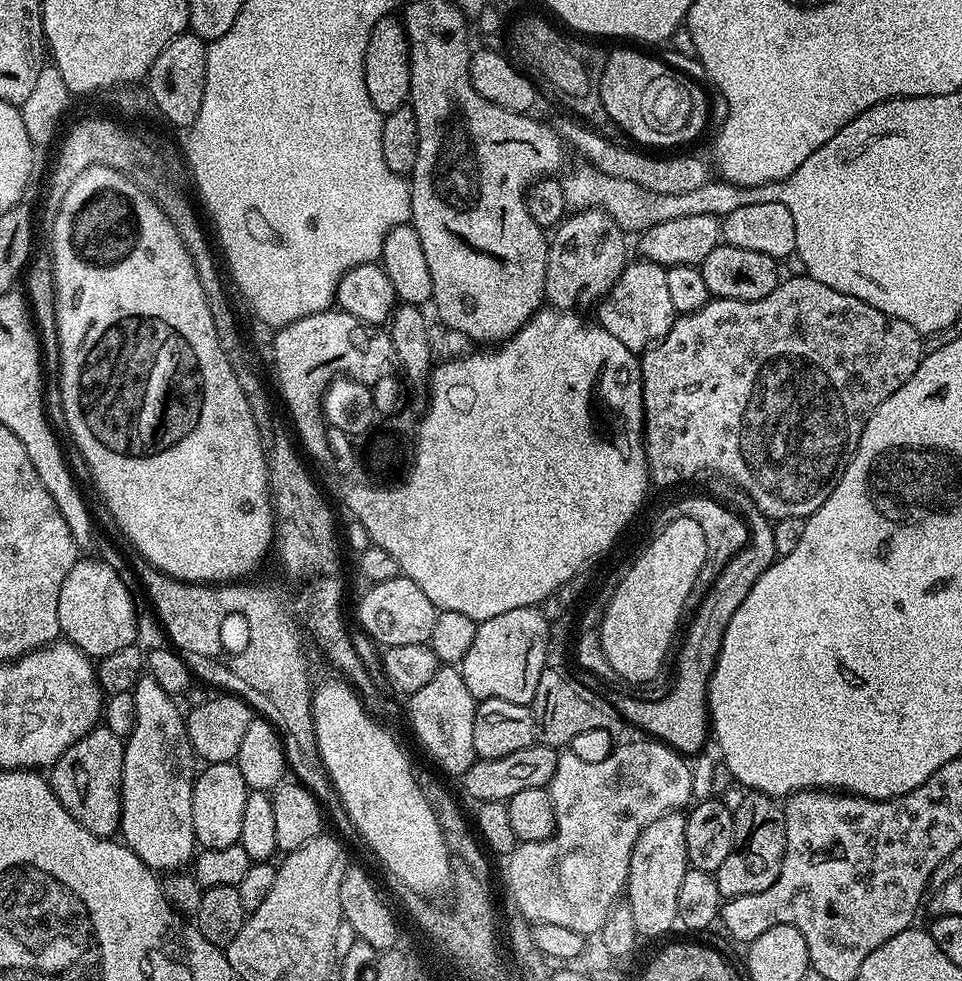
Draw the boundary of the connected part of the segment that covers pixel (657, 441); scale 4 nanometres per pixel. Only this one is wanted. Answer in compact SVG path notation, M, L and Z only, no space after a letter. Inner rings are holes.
M807 274L794 276L785 279L777 284L776 289L766 298L761 300L717 300L709 299L706 306L702 306L693 312L685 312L677 315L672 321L672 328L657 340L650 348L644 349L639 357L640 365L640 385L642 386L642 398L644 399L644 431L646 433L646 443L644 454L648 461L648 475L651 483L656 484L676 484L679 480L688 480L695 472L700 472L703 468L709 468L712 472L717 472L720 476L725 476L732 484L737 484L746 495L749 496L751 507L762 510L764 515L773 521L788 518L790 516L812 516L822 502L834 490L834 486L840 481L840 476L844 472L844 467L848 464L854 453L858 442L862 438L862 430L866 426L869 416L860 416L862 412L862 394L864 392L889 392L894 394L906 383L918 370L920 361L925 355L926 347L922 341L922 333L914 330L910 322L902 322L902 318L890 318L882 314L882 310L874 310L866 302L854 298L850 294L842 294L838 290L830 290L830 286L822 286L814 278ZM803 312L813 312L820 316L816 320L816 325L812 328L812 337L808 344L796 344L792 336L788 336L788 320L795 316L800 316ZM852 414L858 416L856 424L858 430L854 438L850 438L850 424L852 424Z

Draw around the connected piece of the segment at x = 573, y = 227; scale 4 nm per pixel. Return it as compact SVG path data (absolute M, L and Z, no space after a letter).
M582 208L573 211L571 214L565 215L563 220L555 226L554 231L551 233L548 242L548 257L546 258L546 286L544 287L545 301L551 307L559 308L561 310L584 310L587 304L595 305L597 302L604 299L607 296L608 291L614 286L614 282L618 282L618 278L622 274L625 264L629 263L630 255L628 256L628 248L630 252L630 244L627 244L626 233L623 228L619 228L614 222L614 218L610 218L610 214L603 212L601 208Z

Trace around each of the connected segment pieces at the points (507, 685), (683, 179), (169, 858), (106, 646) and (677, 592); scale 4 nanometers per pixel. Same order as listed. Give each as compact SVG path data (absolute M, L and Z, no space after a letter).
M536 606L506 610L506 614L494 614L494 618L479 621L474 642L458 665L466 690L470 690L477 702L502 698L506 702L531 705L540 673L549 663L548 629L550 623Z
M572 120L555 121L556 133L569 149L578 152L587 165L599 170L610 178L622 178L642 186L654 194L687 194L690 190L698 190L703 184L709 183L708 168L696 156L672 156L676 154L653 154L648 150L627 148L624 144L615 144Z
M147 674L141 675L131 691L134 698L134 730L124 740L124 765L120 779L120 826L119 839L131 852L138 854L142 862L157 874L176 874L191 865L198 845L192 817L192 785L194 753L188 741L185 717L175 699L154 682Z
M77 559L76 564L66 574L66 582L62 582L62 590L58 594L58 622L60 636L67 643L81 648L89 658L103 658L114 654L114 650L122 650L122 646L136 644L136 604L132 601L132 592L128 584L104 560Z
M681 516L667 521L663 526L665 528L641 550L640 557L619 577L617 588L607 597L609 600L604 608L604 617L598 621L598 637L609 669L632 684L644 684L659 674L660 667L668 656L672 635L680 624L684 603L687 602L696 579L705 571L706 534L702 534L702 526Z

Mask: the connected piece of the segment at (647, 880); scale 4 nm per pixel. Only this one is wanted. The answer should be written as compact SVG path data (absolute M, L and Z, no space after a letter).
M683 811L671 812L646 826L638 834L638 842L634 842L634 850L630 854L630 870L626 885L626 903L633 915L634 926L641 937L664 936L671 928L677 927L678 889L682 886L682 878L686 878L689 870L686 854L686 816Z

